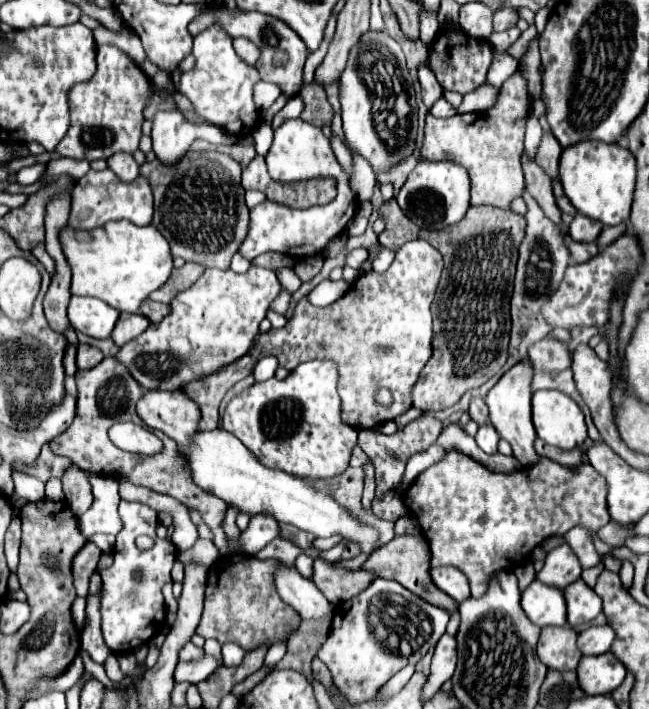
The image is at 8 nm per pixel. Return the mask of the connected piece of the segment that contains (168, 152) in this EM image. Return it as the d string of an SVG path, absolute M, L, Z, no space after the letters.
M180 110L158 112L152 128L156 158L166 166L176 166L196 138L207 138L213 144L234 144L237 136L213 125L190 124Z

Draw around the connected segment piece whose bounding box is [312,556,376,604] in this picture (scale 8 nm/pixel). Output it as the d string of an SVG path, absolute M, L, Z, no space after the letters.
M314 556L314 574L312 582L322 590L322 594L338 604L342 600L350 600L360 594L376 576L368 570L346 570L336 566L334 562L326 562L320 556Z

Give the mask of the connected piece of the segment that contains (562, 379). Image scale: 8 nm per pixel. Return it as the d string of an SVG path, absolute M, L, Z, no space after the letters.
M564 370L564 372L536 372L534 374L534 382L532 382L534 390L540 388L552 388L552 390L560 390L566 396L570 396L578 406L582 406L582 398L580 394L576 394L576 386L572 380L572 370Z

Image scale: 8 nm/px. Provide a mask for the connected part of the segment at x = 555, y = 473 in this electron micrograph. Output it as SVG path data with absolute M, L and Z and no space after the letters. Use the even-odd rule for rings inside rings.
M452 450L438 464L424 470L416 478L416 482L406 490L408 508L420 522L420 528L430 544L432 566L460 568L468 576L472 596L476 598L486 592L488 578L494 572L526 560L526 556L534 550L534 546L538 546L544 538L556 534L564 536L574 526L582 526L588 528L590 532L598 532L604 524L610 522L610 514L606 508L608 490L604 486L604 478L600 478L600 474L596 474L596 470L592 470L588 462L580 464L572 472L566 466L558 466L548 458L540 458L536 464L528 466L528 470L522 468L516 472L512 474L490 472L484 464L472 460L466 454ZM516 472L526 472L528 478L520 478L520 474Z

